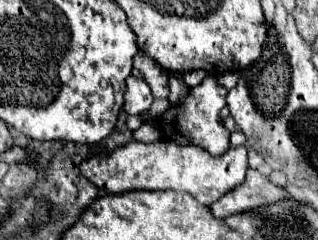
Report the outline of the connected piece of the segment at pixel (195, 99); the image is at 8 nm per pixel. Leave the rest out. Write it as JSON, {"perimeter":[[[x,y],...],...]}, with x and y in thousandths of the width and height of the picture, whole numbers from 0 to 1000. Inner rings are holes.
{"perimeter":[[[654,308],[635,333],[635,350],[623,350],[610,375],[597,375],[591,417],[579,433],[535,450],[509,483],[503,525],[509,525],[516,558],[528,575],[547,567],[547,583],[560,583],[566,600],[616,600],[616,608],[635,608],[660,642],[711,633],[723,617],[723,583],[717,583],[723,575],[723,550],[692,508],[692,458],[711,442],[711,392],[717,392],[717,375],[704,358],[692,358],[673,317]]]}

